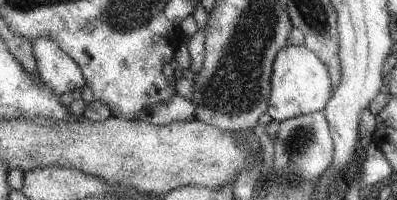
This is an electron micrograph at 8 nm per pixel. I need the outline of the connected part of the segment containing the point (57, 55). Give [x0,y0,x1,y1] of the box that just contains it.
[32,38,86,96]

